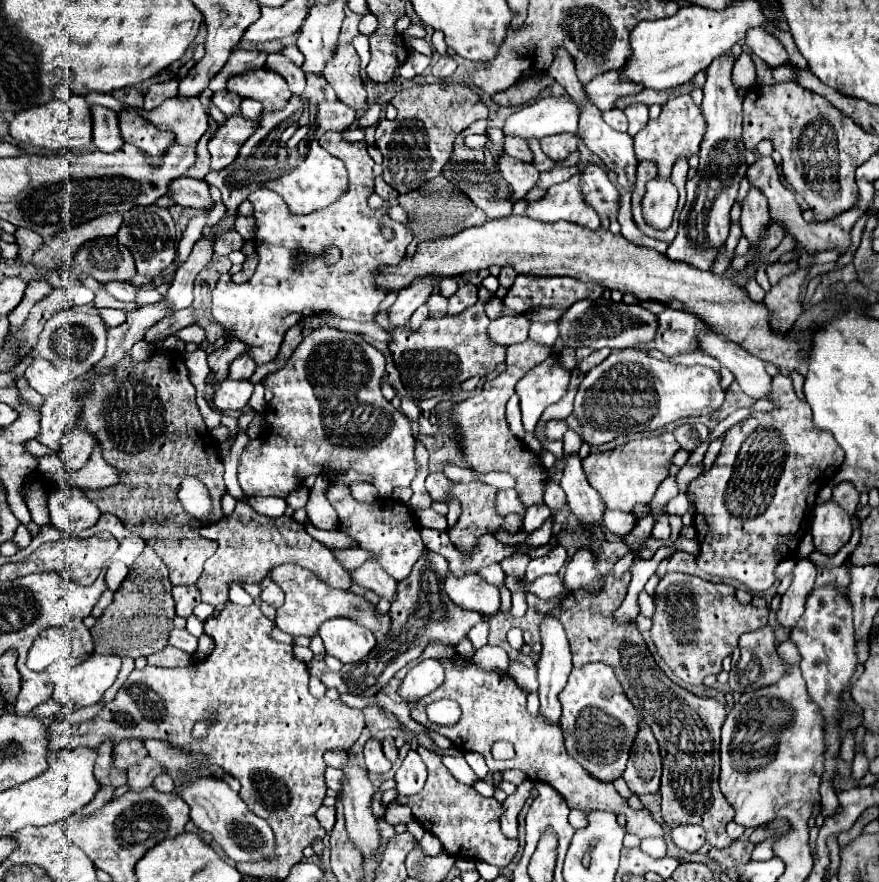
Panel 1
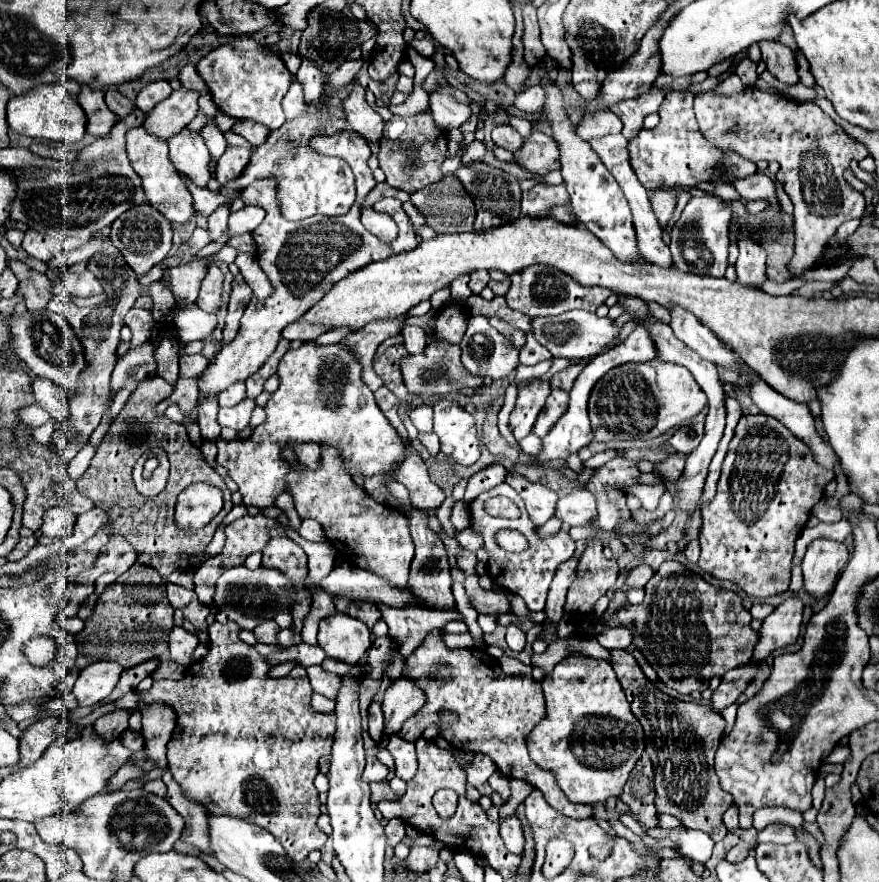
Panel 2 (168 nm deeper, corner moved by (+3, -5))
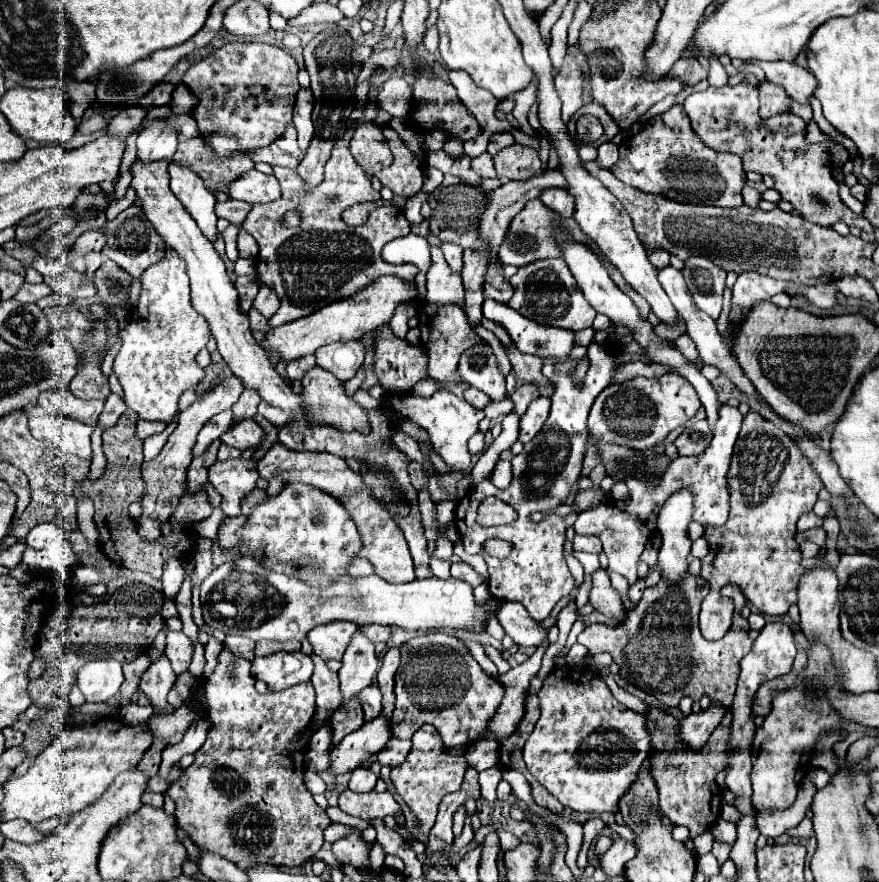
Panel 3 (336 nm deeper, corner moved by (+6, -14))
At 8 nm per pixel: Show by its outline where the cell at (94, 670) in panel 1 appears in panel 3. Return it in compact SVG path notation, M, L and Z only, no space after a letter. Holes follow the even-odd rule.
M93 660L79 668L77 686L81 688L87 702L111 700L123 684L123 670L117 660Z

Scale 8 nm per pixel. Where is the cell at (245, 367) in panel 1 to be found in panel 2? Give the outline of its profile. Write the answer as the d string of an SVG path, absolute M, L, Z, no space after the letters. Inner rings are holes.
M236 381L236 385L230 385L224 393L218 395L218 403L220 407L230 407L240 403L246 397L246 383L244 381Z

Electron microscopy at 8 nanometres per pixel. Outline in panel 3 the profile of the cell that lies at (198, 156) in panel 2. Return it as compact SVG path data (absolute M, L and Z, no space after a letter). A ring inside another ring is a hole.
M169 164L171 174L171 190L181 200L185 210L193 216L201 232L215 242L217 232L217 216L215 216L215 196L205 190L201 178L191 170L179 168L177 164Z

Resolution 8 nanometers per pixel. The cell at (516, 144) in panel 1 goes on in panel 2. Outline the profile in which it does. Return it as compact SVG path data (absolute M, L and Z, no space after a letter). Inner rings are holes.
M498 125L494 131L492 131L492 141L502 147L502 149L508 149L512 153L516 153L520 147L522 147L522 137L510 127L510 125Z

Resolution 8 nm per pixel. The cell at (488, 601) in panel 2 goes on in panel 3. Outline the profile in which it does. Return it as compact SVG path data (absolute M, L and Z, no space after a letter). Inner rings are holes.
M501 602L501 610L497 612L499 624L503 626L505 634L511 636L511 640L525 648L539 648L547 640L547 630L535 622L523 604L519 602Z

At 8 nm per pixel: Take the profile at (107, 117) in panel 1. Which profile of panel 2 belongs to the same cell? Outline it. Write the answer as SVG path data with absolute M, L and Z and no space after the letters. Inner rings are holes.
M82 87L80 95L78 95L78 103L82 105L82 109L88 117L86 131L94 137L108 137L112 131L112 125L116 125L118 117L104 103L104 93L100 89Z

